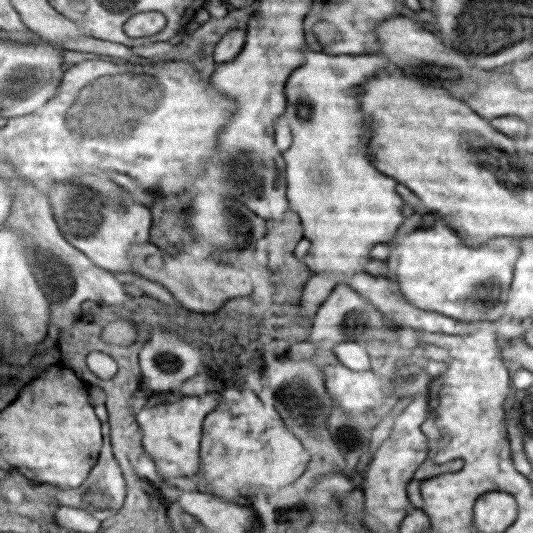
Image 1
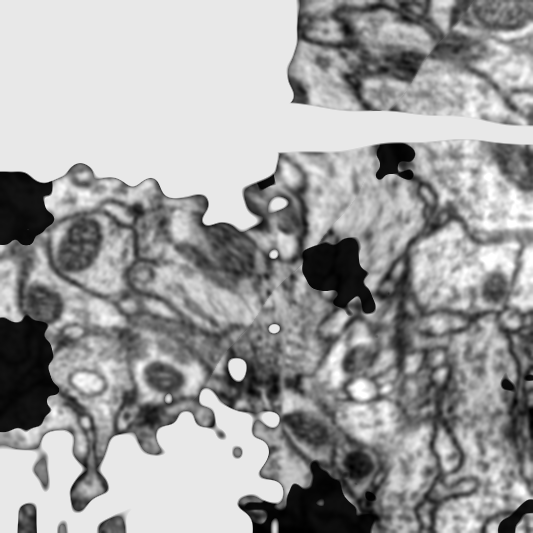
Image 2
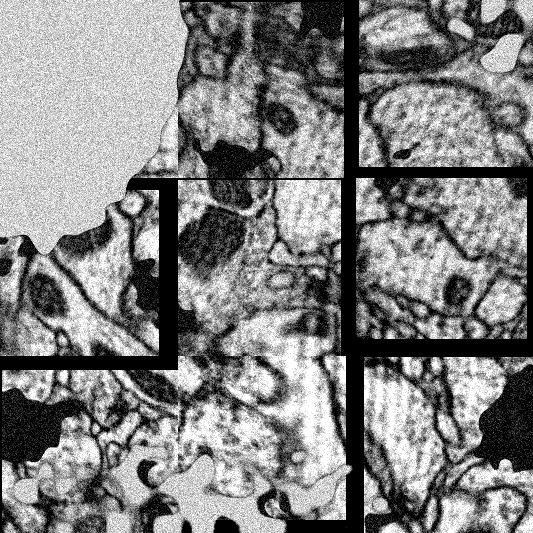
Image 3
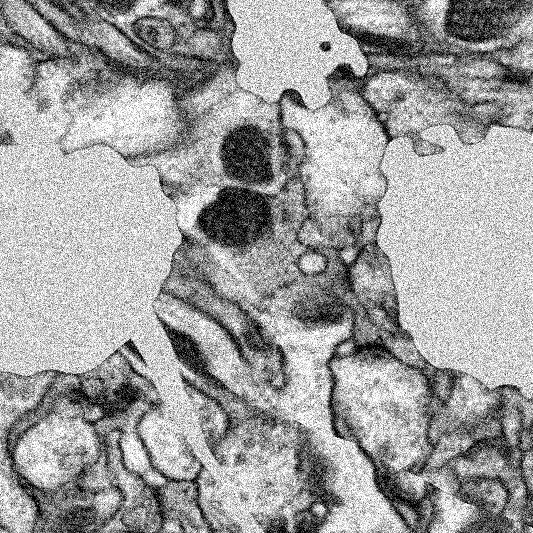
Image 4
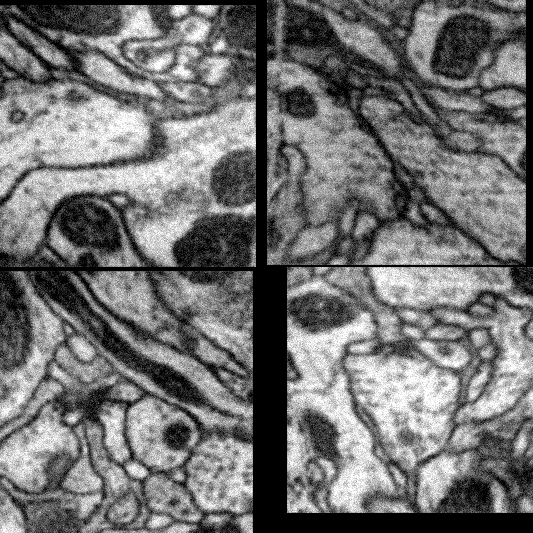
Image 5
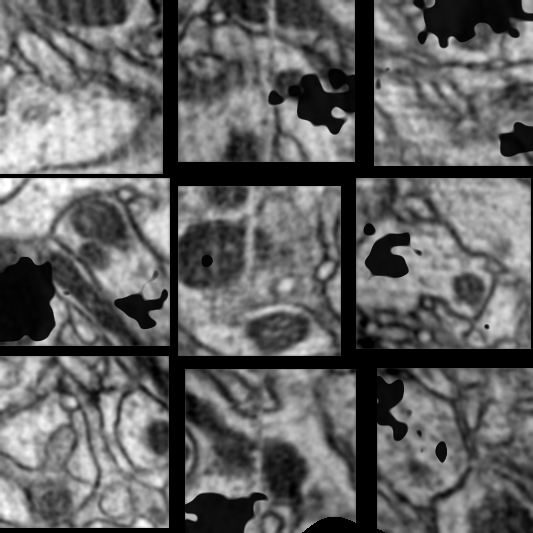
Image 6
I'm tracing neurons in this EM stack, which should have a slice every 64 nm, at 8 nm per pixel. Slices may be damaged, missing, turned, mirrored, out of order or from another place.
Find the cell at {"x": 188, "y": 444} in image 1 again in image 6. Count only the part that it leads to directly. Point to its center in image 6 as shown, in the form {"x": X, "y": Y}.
{"x": 147, "y": 432}

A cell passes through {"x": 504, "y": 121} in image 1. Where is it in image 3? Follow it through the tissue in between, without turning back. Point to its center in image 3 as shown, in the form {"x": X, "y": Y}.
{"x": 510, "y": 115}

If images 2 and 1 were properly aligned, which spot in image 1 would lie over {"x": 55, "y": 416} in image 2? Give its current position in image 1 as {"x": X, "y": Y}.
{"x": 70, "y": 402}

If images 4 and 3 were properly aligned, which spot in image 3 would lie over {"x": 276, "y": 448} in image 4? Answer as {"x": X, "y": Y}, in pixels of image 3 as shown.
{"x": 243, "y": 445}

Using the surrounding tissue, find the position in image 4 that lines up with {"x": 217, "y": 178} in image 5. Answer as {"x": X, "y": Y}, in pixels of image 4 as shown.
{"x": 229, "y": 153}

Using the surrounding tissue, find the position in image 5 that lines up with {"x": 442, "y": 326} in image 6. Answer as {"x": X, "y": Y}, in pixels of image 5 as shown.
{"x": 502, "y": 320}

